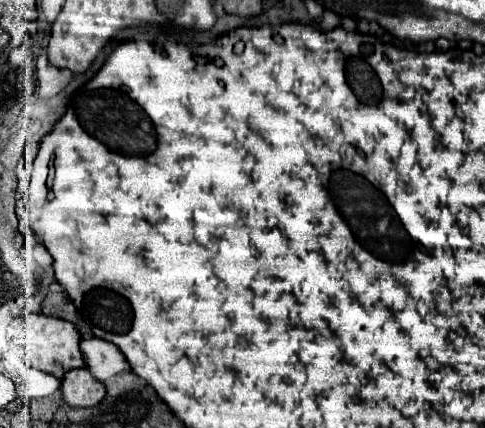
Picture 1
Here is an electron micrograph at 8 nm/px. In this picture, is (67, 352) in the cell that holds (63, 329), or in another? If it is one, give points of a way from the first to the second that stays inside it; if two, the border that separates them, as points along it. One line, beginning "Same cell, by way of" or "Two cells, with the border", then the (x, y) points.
Same cell, by way of (68, 341)

